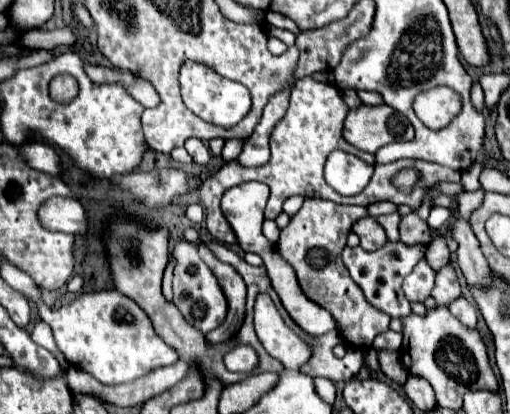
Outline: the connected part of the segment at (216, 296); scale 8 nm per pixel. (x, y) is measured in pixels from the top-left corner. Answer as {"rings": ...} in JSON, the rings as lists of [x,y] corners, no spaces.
{"rings":[[[179,241],[177,247],[173,249],[171,255],[177,261],[175,271],[173,271],[173,297],[175,297],[175,307],[183,313],[183,317],[191,325],[195,325],[203,333],[207,333],[211,329],[217,329],[225,321],[227,299],[225,299],[223,289],[221,289],[217,277],[213,275],[213,271],[201,261],[197,249],[199,247],[195,243],[187,243],[187,241]]]}

